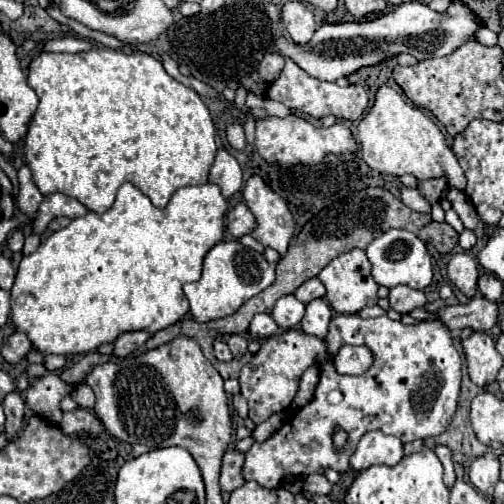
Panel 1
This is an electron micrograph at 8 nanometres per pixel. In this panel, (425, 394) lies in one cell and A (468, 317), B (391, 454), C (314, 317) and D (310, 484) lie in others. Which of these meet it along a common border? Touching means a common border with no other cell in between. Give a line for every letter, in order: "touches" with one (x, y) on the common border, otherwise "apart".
A: touches (444, 325)
B: touches (367, 433)
C: touches (331, 317)
D: touches (311, 473)

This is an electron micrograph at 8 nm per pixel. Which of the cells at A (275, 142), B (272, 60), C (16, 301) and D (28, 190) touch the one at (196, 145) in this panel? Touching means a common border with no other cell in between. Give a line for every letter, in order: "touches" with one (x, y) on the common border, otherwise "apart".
A: apart
B: apart
C: touches (145, 195)
D: touches (32, 179)

